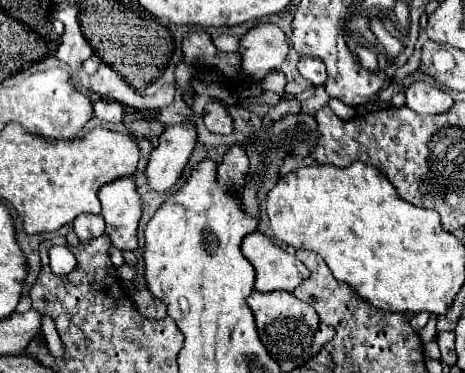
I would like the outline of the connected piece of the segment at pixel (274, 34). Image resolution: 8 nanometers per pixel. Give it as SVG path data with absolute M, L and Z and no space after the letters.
M258 24L240 38L238 54L242 58L242 78L262 80L286 60L288 42L276 24Z

